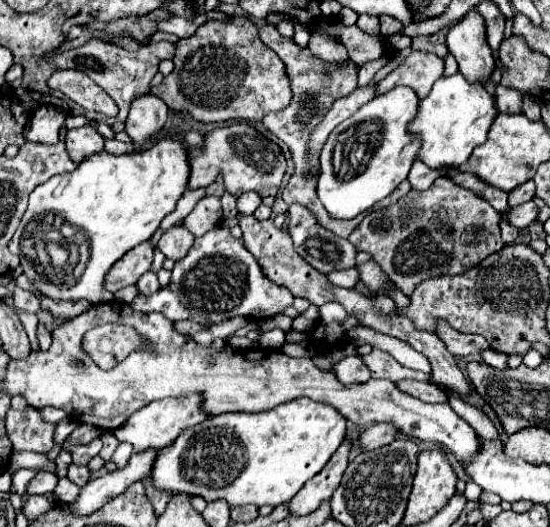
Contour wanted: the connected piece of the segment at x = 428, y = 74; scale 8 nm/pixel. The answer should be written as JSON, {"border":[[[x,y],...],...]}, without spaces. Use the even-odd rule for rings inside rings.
{"border":[[[413,51],[405,63],[401,63],[395,71],[391,71],[379,85],[377,85],[377,95],[387,93],[393,87],[407,85],[415,89],[419,99],[427,97],[431,91],[433,83],[443,75],[443,59],[437,57],[435,53],[427,51]]]}

